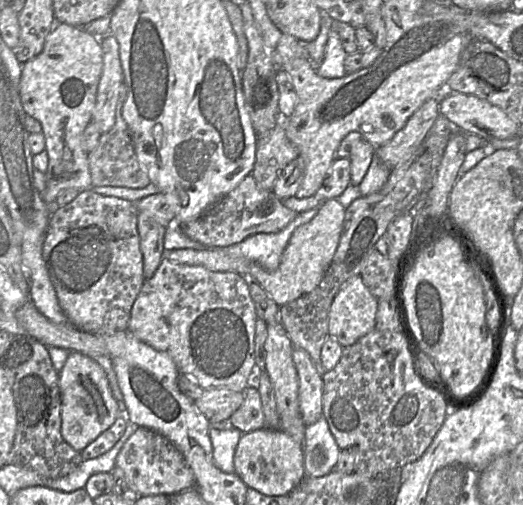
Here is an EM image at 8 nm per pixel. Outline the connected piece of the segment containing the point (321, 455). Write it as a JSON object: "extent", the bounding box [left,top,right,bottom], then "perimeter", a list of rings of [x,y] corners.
{"extent":[303,416,340,477],"perimeter":[[[324,416],[306,426],[303,443],[305,477],[322,477],[333,471],[340,450]]]}

